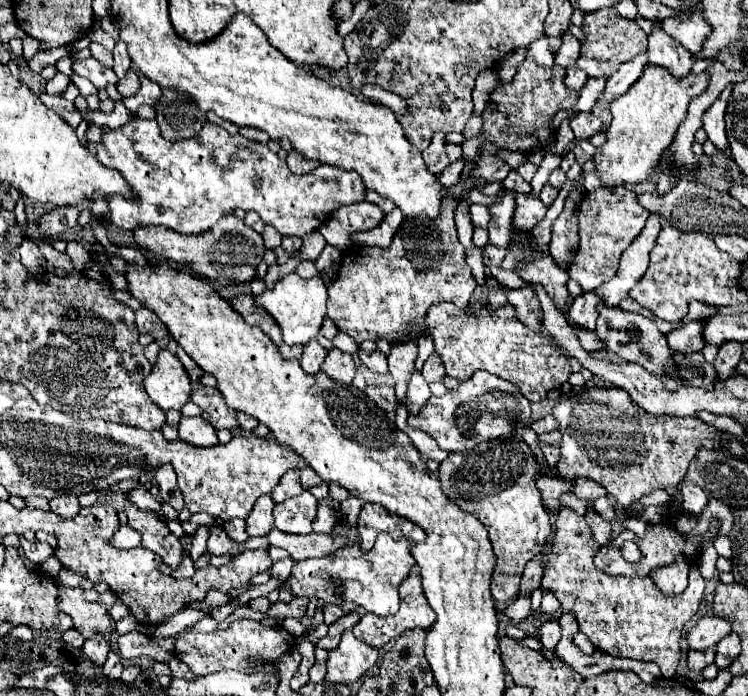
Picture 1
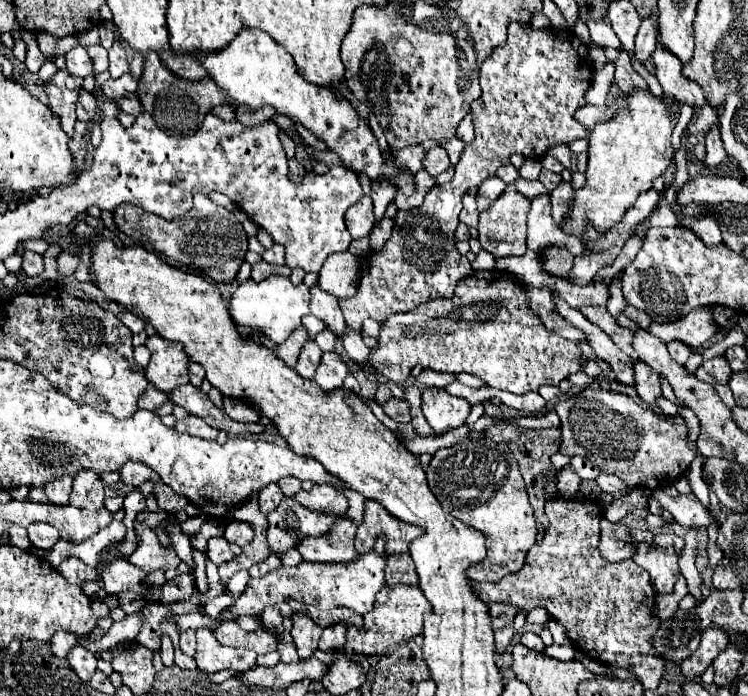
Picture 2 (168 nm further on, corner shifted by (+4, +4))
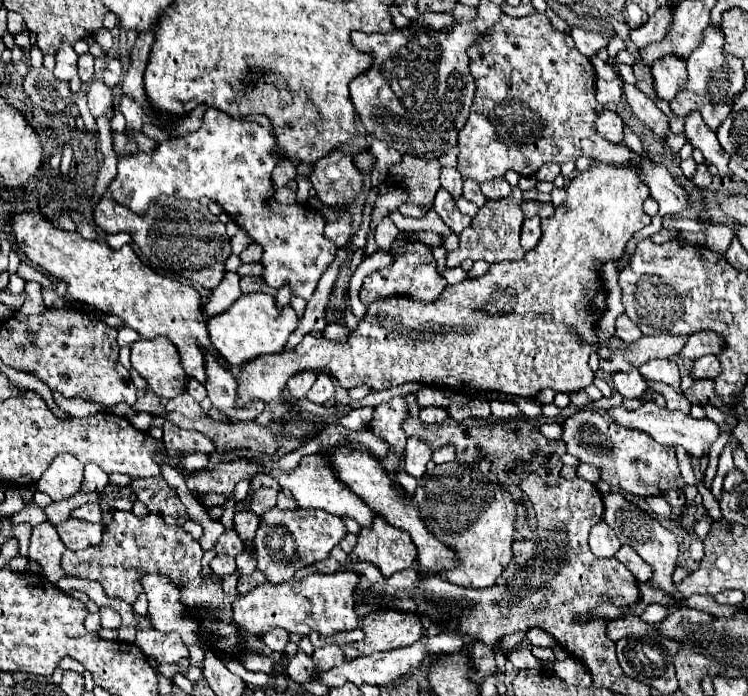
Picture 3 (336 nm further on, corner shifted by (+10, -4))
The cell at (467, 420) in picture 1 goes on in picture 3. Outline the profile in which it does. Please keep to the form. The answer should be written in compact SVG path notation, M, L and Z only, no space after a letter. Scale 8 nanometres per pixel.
M425 407L425 409L421 409L419 419L421 419L423 423L427 423L427 425L431 425L431 423L441 423L441 421L447 419L447 411L445 411L443 407Z

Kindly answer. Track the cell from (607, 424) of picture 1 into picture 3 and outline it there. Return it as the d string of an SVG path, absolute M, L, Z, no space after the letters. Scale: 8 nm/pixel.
M581 409L567 417L563 421L563 443L567 445L567 453L575 455L581 463L589 463L601 469L601 481L605 481L613 489L623 489L627 493L635 493L641 497L653 497L653 495L663 495L671 489L681 491L685 487L685 481L679 473L677 457L675 457L675 447L659 445L647 433L639 433L633 429L619 427L615 421L609 421L609 415L603 411L593 411L593 409Z

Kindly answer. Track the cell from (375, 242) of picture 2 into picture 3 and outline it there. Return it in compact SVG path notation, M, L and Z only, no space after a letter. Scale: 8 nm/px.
M383 217L383 221L379 223L379 227L377 227L377 231L375 231L377 247L389 249L395 239L397 239L397 227L393 225L393 221L391 221L389 217Z

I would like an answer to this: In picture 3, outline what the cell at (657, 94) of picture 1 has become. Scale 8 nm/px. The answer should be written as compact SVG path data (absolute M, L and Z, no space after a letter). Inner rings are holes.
M595 161L591 169L579 173L567 187L567 199L565 203L561 203L559 207L555 207L555 215L551 215L549 219L543 219L541 221L541 229L543 229L543 235L541 235L541 241L537 243L535 249L527 251L525 257L521 261L505 261L505 263L493 263L489 267L489 271L483 275L483 277L477 277L477 279L465 279L457 285L447 285L441 293L441 297L437 297L437 301L431 301L431 303L423 303L423 301L413 301L413 297L381 297L377 301L373 301L369 307L367 307L367 313L365 317L357 323L357 329L349 329L349 339L347 343L335 343L335 341L327 341L325 337L321 339L315 339L311 335L307 335L295 349L292 351L284 350L281 353L273 355L261 355L253 361L241 366L235 374L235 381L237 381L237 407L247 407L249 401L265 401L265 403L271 403L271 401L277 401L277 393L281 393L287 385L287 379L305 371L305 369L313 369L313 371L325 371L325 373L331 373L341 387L345 389L351 389L351 387L357 387L357 385L369 385L373 391L381 391L381 389L389 389L389 387L395 387L395 385L403 385L403 383L423 383L423 385L433 385L433 387L445 387L445 389L457 389L457 393L469 393L469 395L477 395L477 393L485 393L485 391L491 391L491 393L511 393L511 395L517 395L517 397L535 397L541 389L555 389L555 391L561 391L561 393L575 393L587 385L593 383L593 371L589 369L587 365L587 359L589 359L589 353L597 351L599 347L599 339L593 331L593 327L599 323L599 319L603 317L607 305L605 305L605 299L607 299L607 287L601 279L601 271L599 271L599 265L605 265L605 263L617 263L621 261L621 257L625 255L625 247L627 243L631 241L633 233L641 231L645 225L651 223L651 217L643 211L643 201L649 197L649 189L647 185L643 185L643 181L639 179L637 171L633 171L631 167L615 167L615 165L605 165L601 161ZM575 327L579 333L581 333L581 343L579 343L579 337L575 333L571 333L569 329Z

